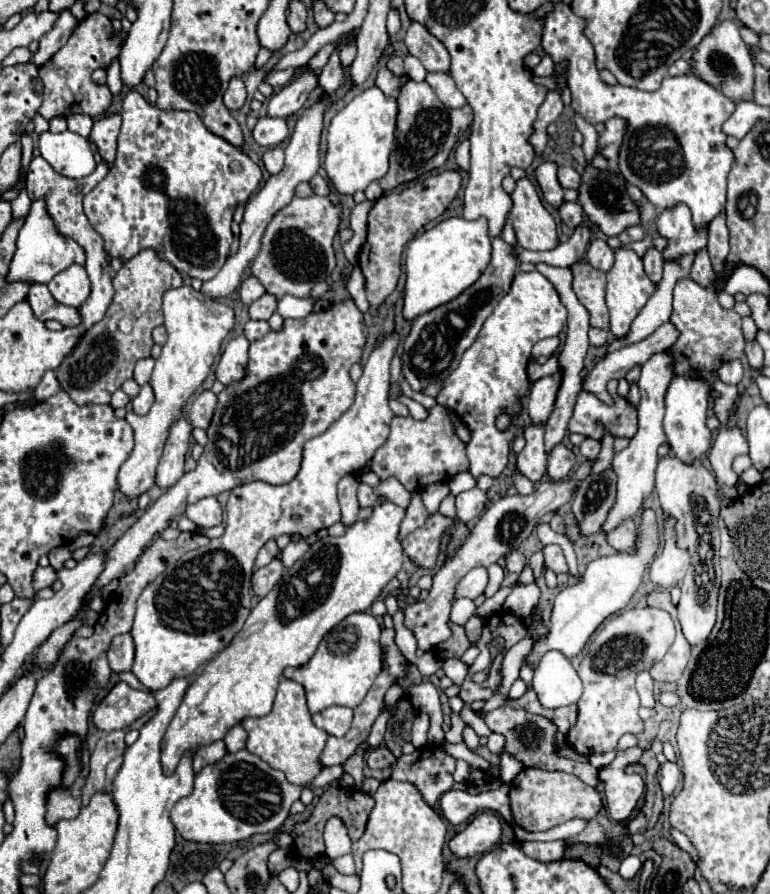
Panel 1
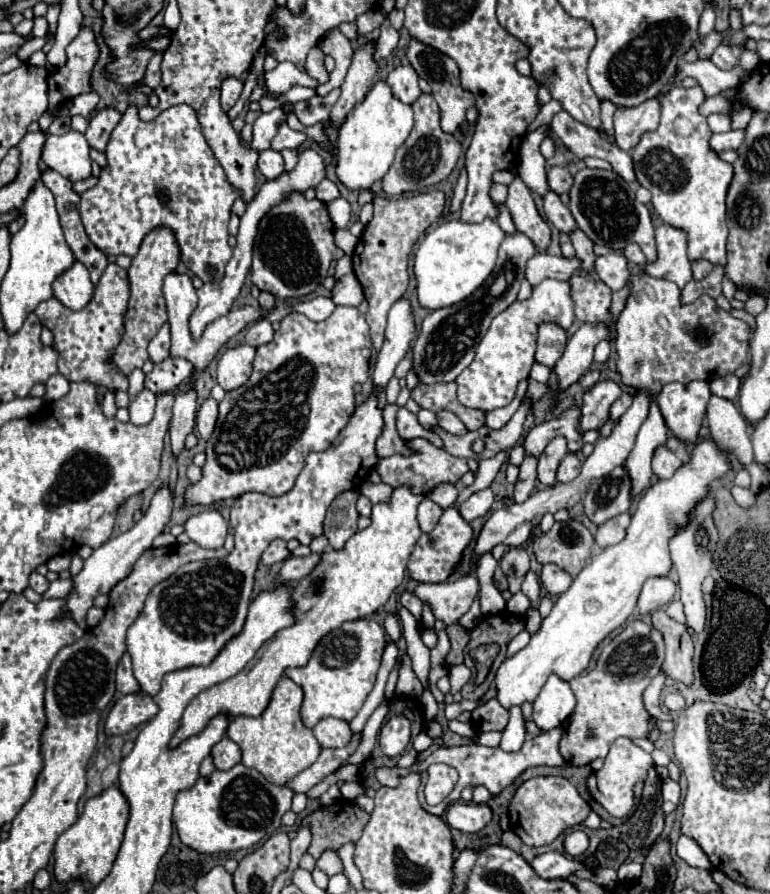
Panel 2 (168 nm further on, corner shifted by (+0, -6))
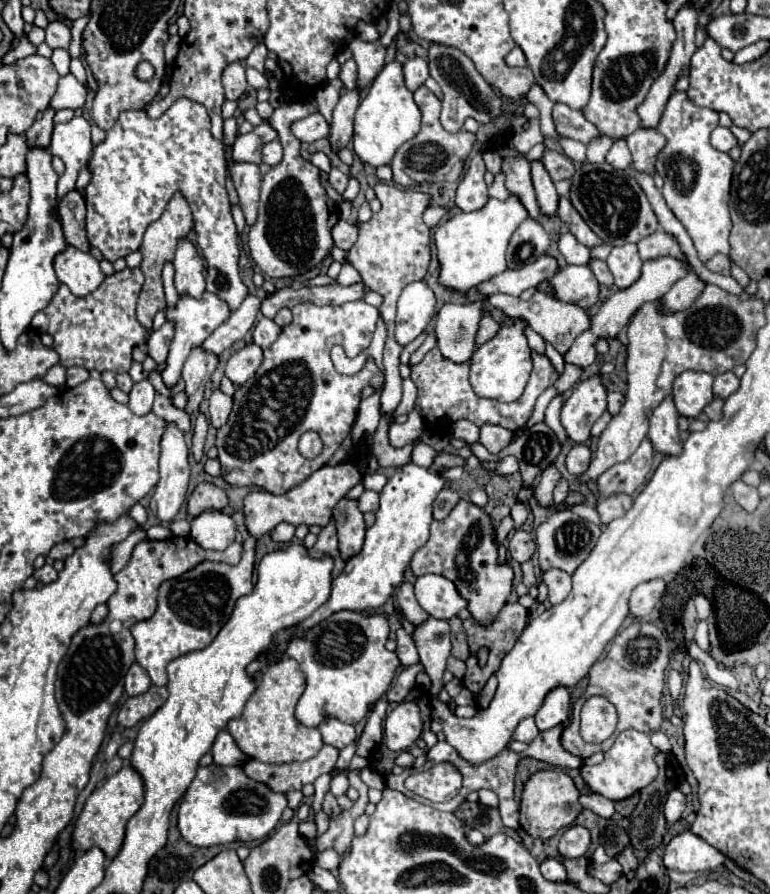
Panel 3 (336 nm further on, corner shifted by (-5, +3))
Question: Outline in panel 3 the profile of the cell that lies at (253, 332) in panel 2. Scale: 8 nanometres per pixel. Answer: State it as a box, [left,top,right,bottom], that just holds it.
[253,319,281,349]

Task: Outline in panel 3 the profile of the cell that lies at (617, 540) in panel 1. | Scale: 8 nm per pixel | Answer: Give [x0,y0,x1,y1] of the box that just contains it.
[597,493,633,525]

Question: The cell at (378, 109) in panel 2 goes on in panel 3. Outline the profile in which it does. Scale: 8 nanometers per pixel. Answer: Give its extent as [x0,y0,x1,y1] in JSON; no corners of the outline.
[353,61,421,167]

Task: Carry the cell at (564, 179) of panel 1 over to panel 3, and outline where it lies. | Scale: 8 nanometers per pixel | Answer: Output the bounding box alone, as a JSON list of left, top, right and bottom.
[541,151,575,181]

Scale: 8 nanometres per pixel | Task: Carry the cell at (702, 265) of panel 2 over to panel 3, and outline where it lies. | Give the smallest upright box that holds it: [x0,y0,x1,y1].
[705,253,731,275]

